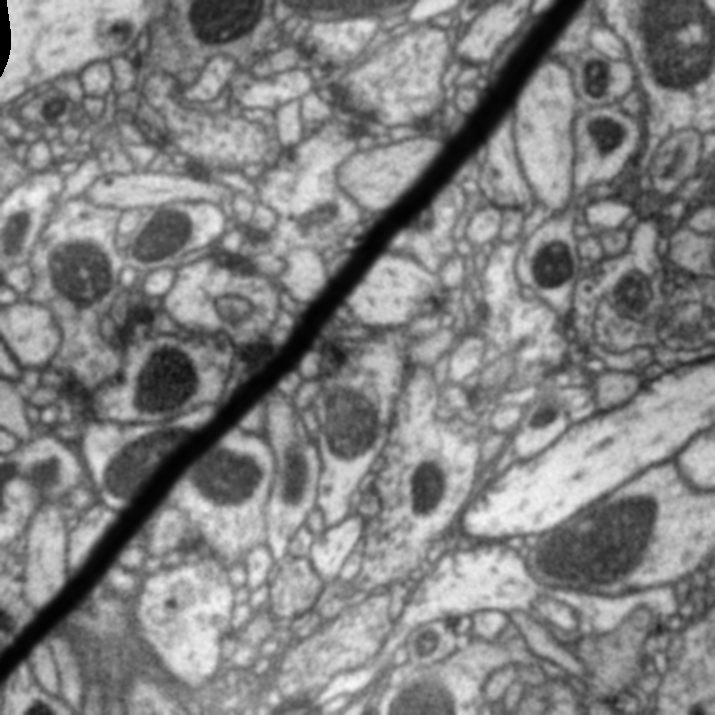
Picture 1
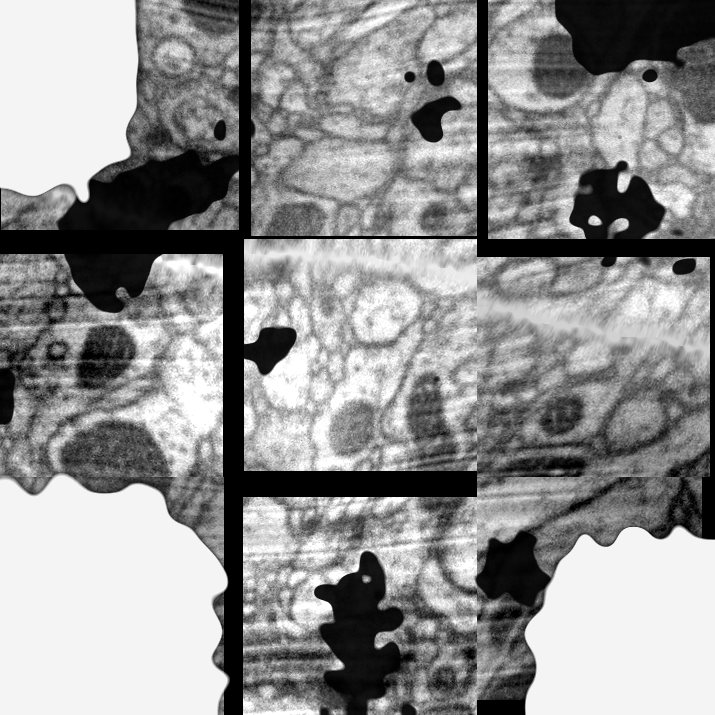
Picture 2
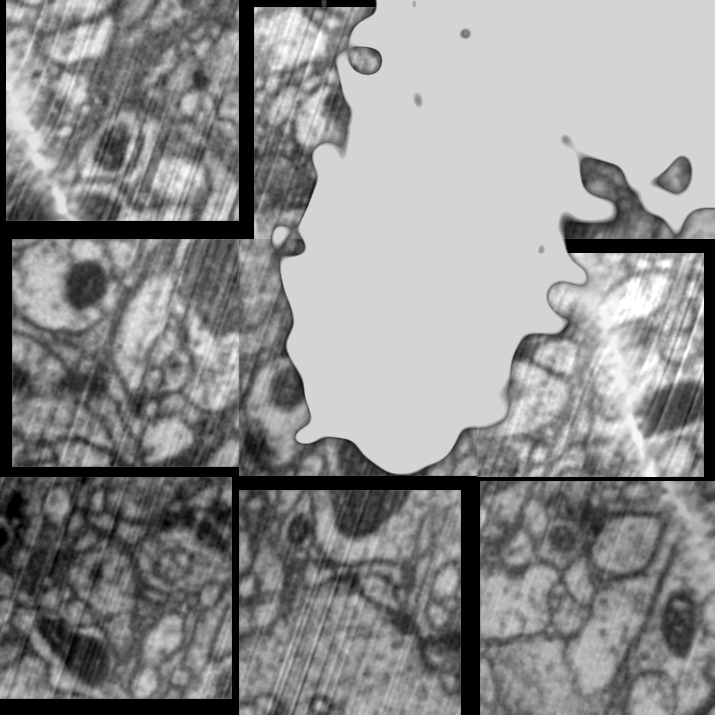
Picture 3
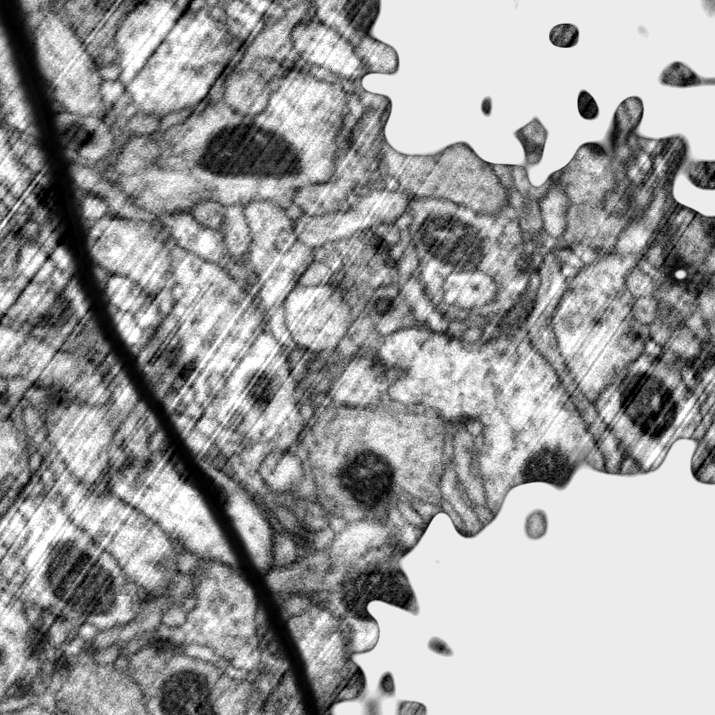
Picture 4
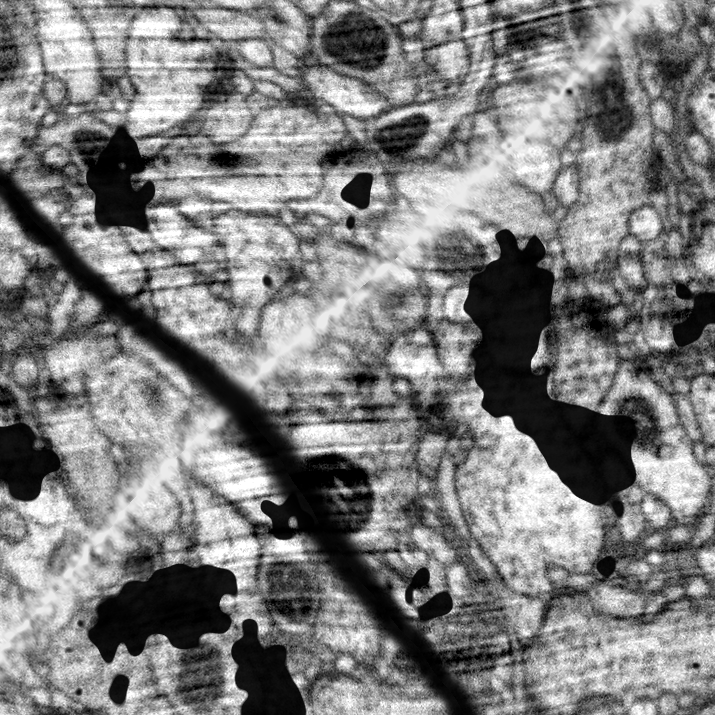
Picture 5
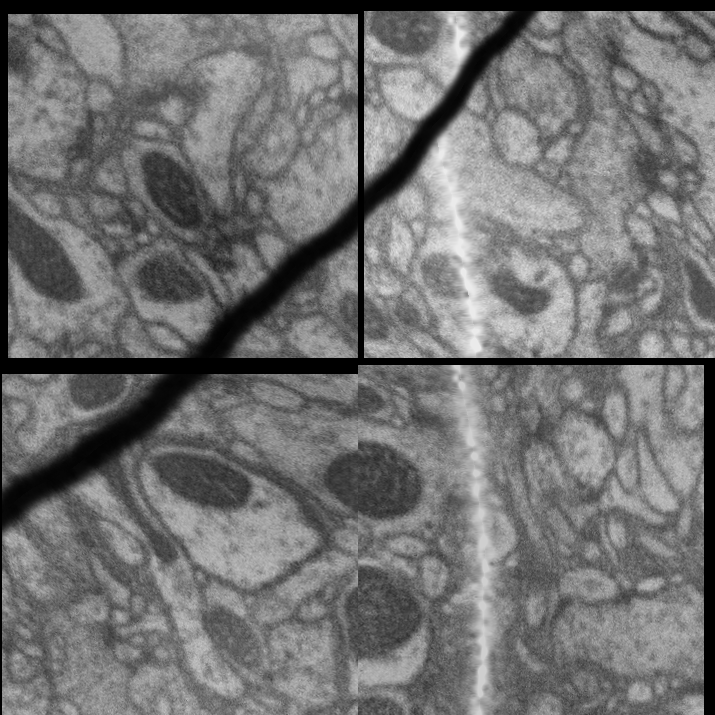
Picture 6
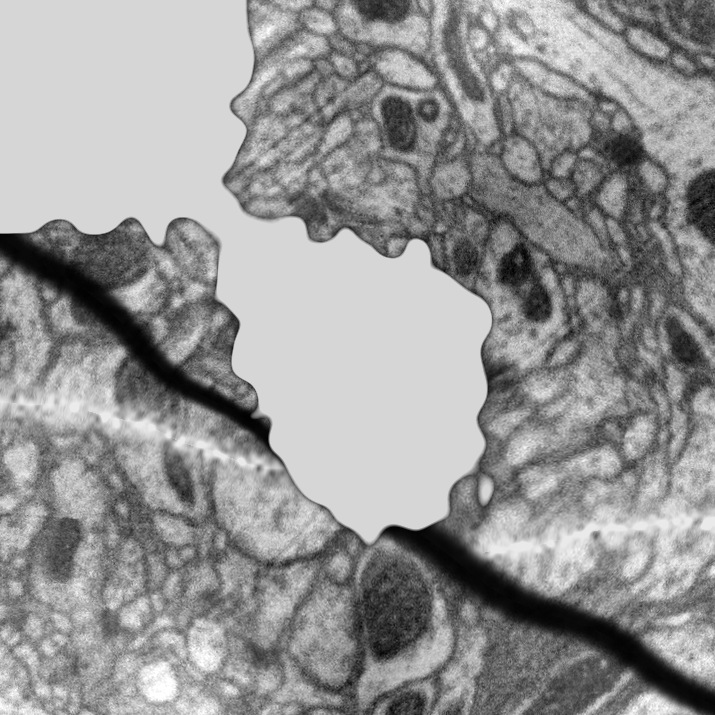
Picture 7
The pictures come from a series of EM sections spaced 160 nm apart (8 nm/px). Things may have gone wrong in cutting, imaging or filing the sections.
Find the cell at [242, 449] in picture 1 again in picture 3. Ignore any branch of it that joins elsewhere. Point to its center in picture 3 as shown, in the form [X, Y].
[276, 42]

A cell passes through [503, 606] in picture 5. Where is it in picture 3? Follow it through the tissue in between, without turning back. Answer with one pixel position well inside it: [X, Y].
[381, 591]

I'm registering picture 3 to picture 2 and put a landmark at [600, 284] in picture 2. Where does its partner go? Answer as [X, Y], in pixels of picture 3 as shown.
[101, 29]

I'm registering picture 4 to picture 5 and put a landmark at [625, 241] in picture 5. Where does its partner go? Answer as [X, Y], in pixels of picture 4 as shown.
[625, 243]

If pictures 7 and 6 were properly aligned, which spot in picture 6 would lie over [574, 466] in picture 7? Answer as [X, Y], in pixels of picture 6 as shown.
[576, 423]

